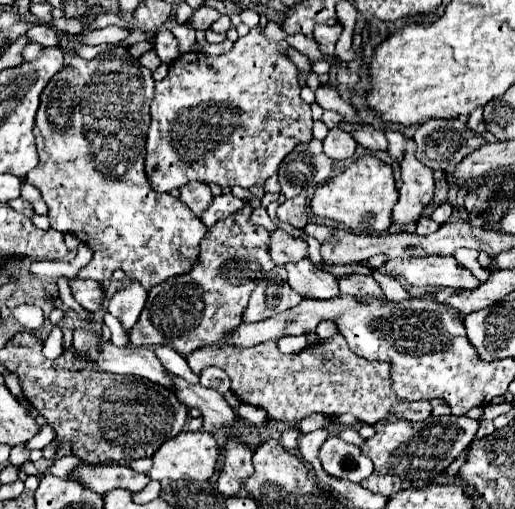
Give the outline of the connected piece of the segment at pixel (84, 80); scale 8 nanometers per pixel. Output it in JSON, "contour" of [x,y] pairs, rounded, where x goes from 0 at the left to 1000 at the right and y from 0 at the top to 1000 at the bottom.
{"contour":[[[231,88],[177,120],[157,116],[150,104],[130,104],[122,136],[80,183],[64,250],[76,324],[52,340],[52,356],[76,371],[91,399],[99,446],[150,462],[153,473],[181,489],[181,509],[157,528],[153,548],[204,552],[216,548],[223,528],[239,528],[250,548],[266,548],[289,572],[328,544],[371,532],[386,513],[386,477],[402,462],[402,446],[348,391],[328,379],[301,383],[278,336],[297,167],[293,139]]]}

